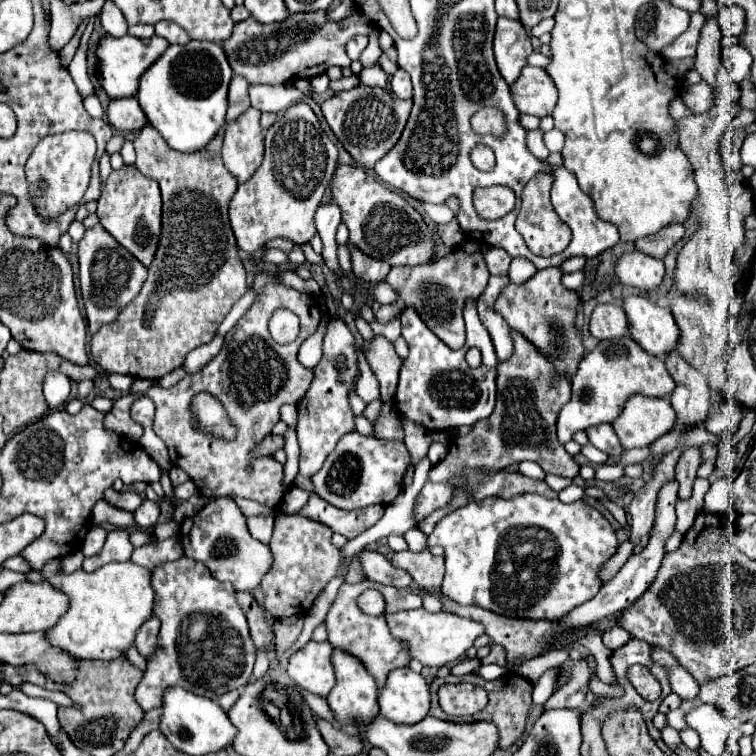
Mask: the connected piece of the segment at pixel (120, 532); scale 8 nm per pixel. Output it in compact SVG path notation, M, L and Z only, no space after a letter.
M114 529L108 533L106 543L102 547L102 551L96 557L88 557L84 559L82 569L88 573L100 569L106 563L114 563L114 561L128 561L130 555L134 551L134 545L130 543L130 535L126 529Z

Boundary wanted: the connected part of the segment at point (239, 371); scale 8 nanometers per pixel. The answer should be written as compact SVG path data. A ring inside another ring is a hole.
M258 273L254 289L260 293L250 311L236 323L226 335L222 351L210 359L198 373L186 375L170 389L152 385L144 395L156 403L154 433L166 443L174 465L182 467L206 497L238 495L258 501L266 507L278 507L286 489L282 485L284 469L276 459L262 457L252 461L252 471L246 471L250 463L250 451L270 435L272 427L280 421L280 407L284 403L296 405L308 391L314 373L298 363L298 347L320 325L320 309L308 293L286 289L274 281L274 275ZM276 309L288 309L300 317L300 335L290 345L278 345L268 331L268 319ZM198 393L210 393L226 409L228 419L236 425L236 437L232 441L214 437L196 427L192 415L192 399Z

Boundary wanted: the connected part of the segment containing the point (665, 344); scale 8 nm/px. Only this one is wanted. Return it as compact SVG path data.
M628 297L624 311L630 323L632 339L650 355L664 359L678 345L678 325L668 309L650 303L644 297Z

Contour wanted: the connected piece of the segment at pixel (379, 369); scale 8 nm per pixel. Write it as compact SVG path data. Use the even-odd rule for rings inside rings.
M374 337L372 341L364 341L364 355L380 381L380 393L384 403L392 403L396 395L398 375L400 375L400 357L394 351L394 345L384 337Z

